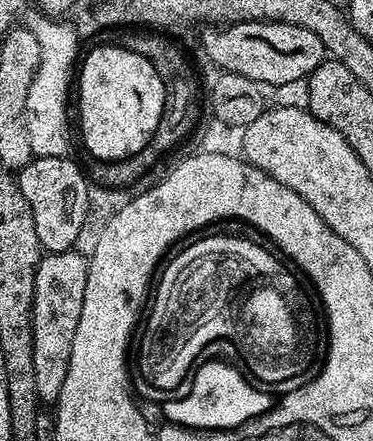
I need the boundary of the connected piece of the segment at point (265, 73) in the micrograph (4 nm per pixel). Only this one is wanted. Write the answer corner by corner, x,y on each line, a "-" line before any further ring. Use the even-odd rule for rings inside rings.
235,22
226,27
210,26
202,34
205,54
225,73
248,76
264,86
276,87
309,77
327,59
326,46
302,25
291,22

